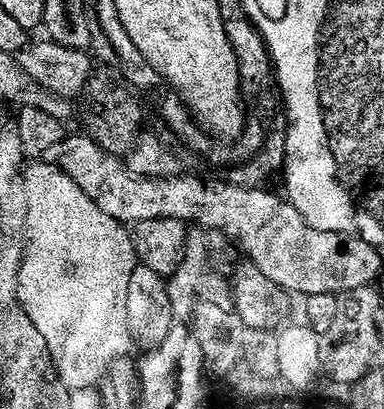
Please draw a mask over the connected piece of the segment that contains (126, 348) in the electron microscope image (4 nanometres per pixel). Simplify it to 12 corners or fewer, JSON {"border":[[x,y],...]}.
{"border":[[25,170],[16,297],[70,389],[131,352],[127,226]]}

